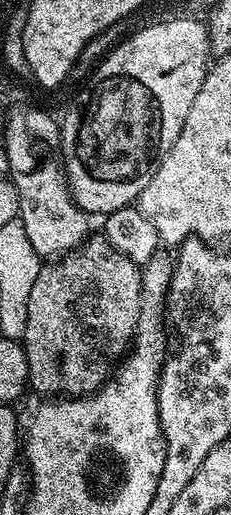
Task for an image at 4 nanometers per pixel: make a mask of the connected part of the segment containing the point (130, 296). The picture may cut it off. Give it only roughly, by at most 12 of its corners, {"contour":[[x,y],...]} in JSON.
{"contour":[[103,236],[45,264],[31,392],[86,397],[136,336],[141,266]]}

